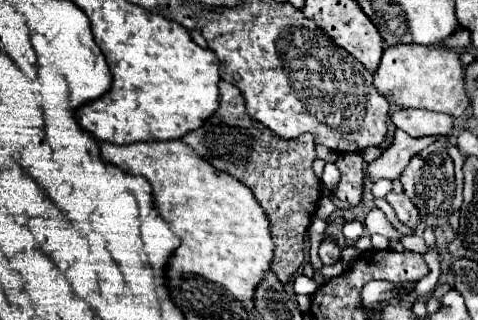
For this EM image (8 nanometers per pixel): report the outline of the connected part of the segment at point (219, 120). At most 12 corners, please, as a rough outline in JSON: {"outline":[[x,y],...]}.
{"outline":[[219,81],[219,109],[181,141],[253,191],[281,283],[303,265],[321,197],[315,141],[277,137]]}

